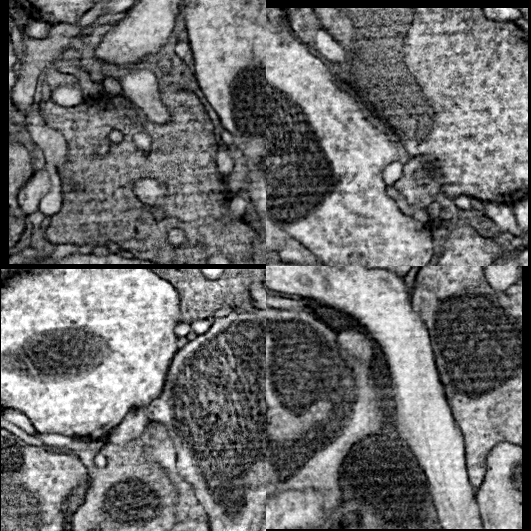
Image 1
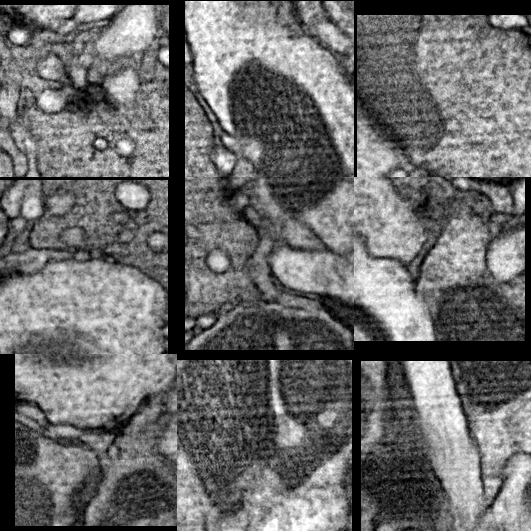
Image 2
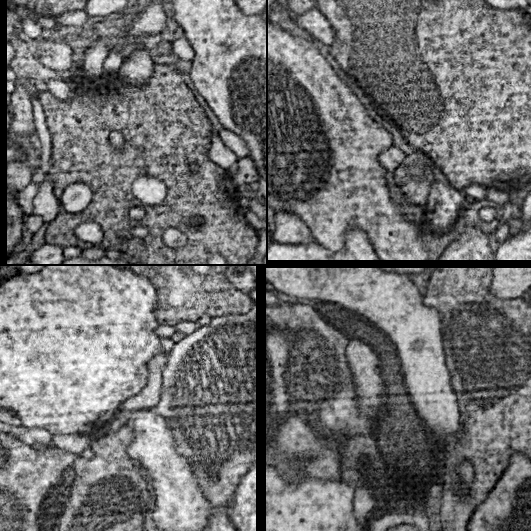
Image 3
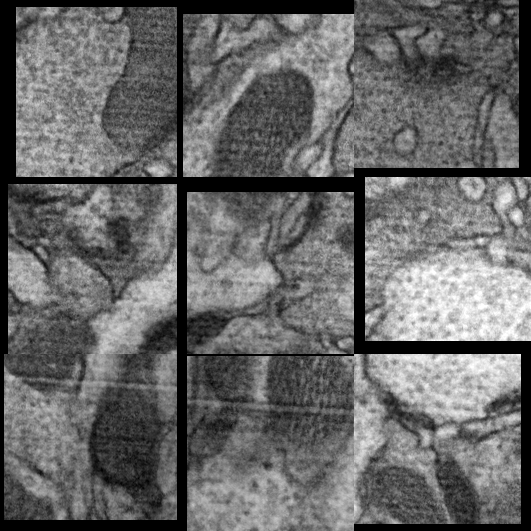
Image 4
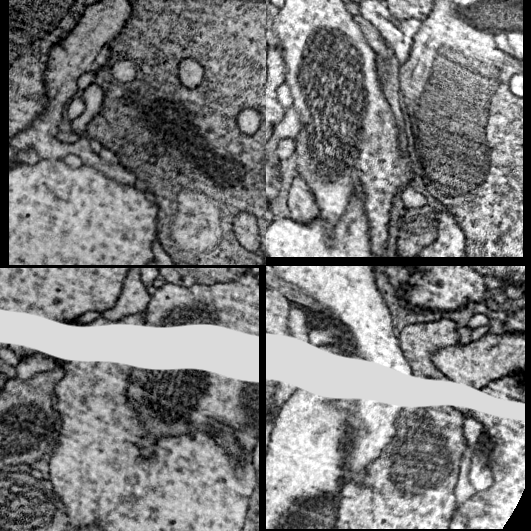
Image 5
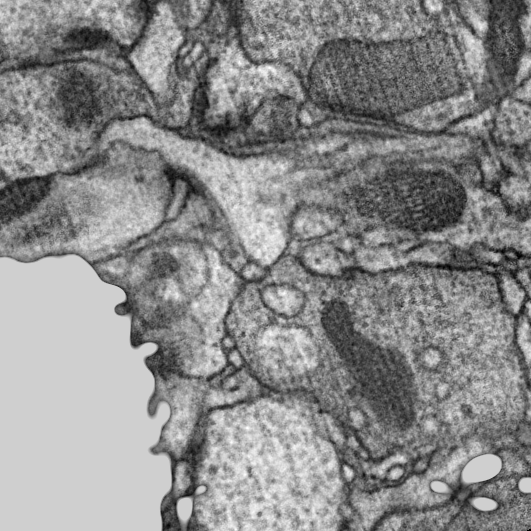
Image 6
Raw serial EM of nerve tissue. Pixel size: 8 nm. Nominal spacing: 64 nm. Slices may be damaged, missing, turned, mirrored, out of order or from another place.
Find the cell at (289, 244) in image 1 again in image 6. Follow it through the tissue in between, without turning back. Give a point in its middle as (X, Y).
(307, 222)

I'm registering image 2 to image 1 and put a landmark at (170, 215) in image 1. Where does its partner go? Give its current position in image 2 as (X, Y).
(152, 219)

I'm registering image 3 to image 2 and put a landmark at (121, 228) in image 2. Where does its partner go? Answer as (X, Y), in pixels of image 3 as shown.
(137, 224)

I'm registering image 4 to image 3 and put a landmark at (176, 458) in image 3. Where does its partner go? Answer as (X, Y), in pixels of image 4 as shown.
(353, 459)

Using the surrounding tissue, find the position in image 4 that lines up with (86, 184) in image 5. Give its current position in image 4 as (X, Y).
(477, 275)

